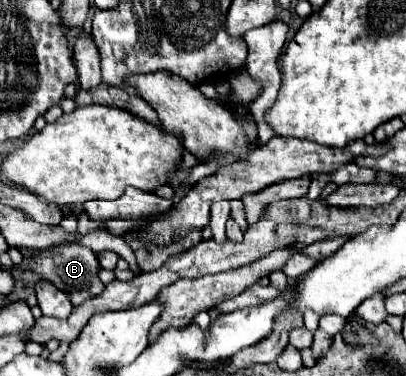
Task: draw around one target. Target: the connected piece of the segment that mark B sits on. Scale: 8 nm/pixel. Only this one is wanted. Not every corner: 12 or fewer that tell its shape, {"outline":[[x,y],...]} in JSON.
{"outline":[[81,245],[33,255],[33,271],[71,297],[99,295],[99,261]]}

